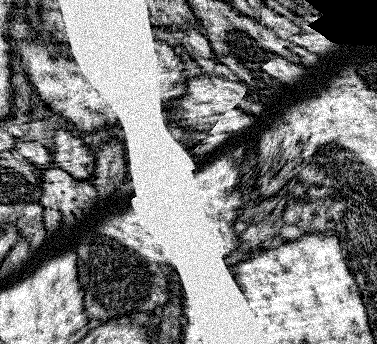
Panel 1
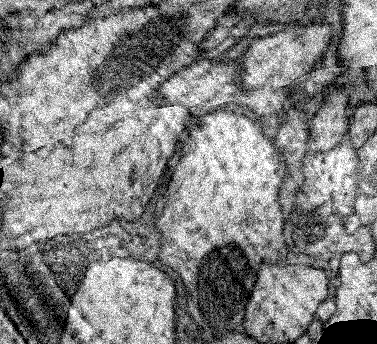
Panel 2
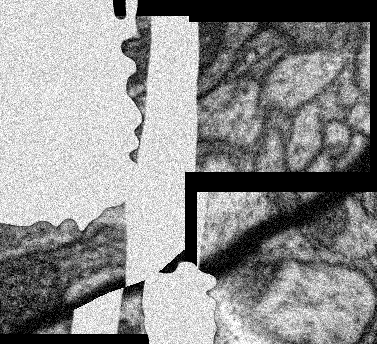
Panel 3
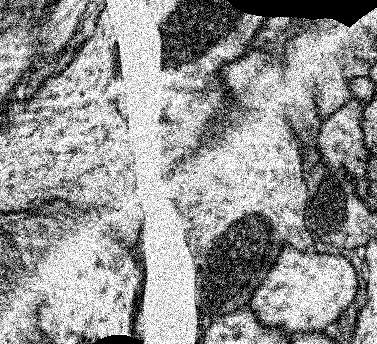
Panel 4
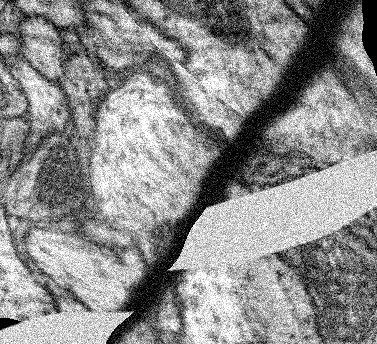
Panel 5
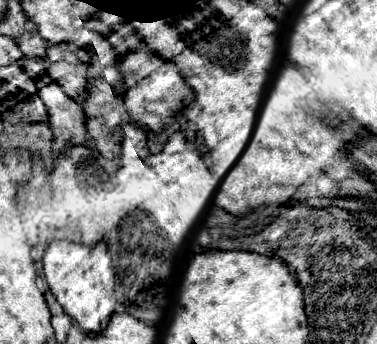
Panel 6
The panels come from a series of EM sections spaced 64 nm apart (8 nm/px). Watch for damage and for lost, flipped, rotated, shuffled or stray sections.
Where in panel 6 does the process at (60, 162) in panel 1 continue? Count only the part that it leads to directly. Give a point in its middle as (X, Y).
(66, 64)

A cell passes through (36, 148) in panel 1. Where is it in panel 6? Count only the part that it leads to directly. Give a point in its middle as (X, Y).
(33, 66)

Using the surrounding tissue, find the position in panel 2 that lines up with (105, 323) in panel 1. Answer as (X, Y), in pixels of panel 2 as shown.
(229, 335)

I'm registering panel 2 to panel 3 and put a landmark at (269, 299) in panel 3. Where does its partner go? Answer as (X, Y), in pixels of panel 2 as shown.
(254, 303)

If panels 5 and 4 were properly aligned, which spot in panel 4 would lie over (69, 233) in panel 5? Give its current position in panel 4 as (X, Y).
(322, 249)

